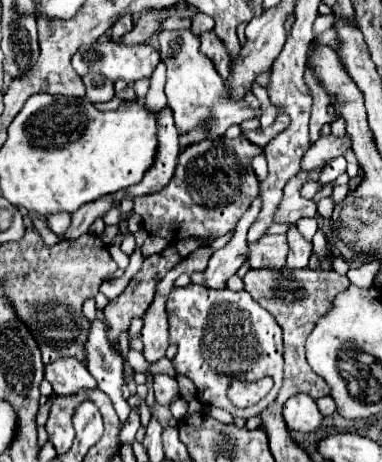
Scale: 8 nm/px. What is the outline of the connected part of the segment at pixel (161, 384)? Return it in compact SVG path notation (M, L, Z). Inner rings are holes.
M156 375L154 377L154 393L156 393L156 401L160 405L170 405L170 401L174 397L178 397L176 379L168 377L168 375Z

